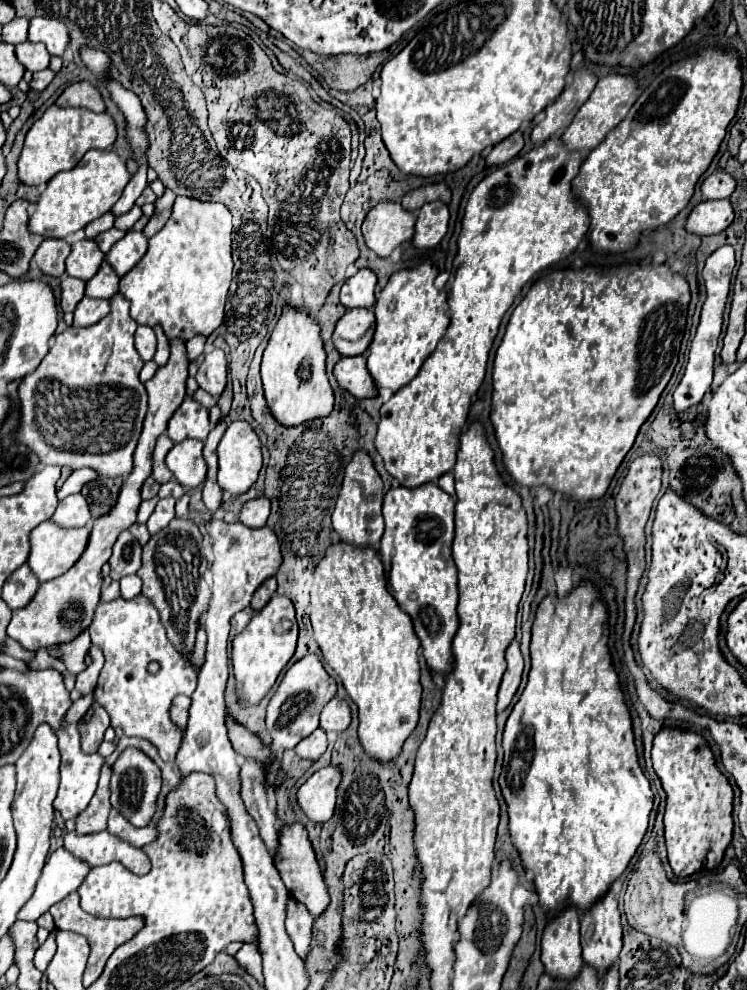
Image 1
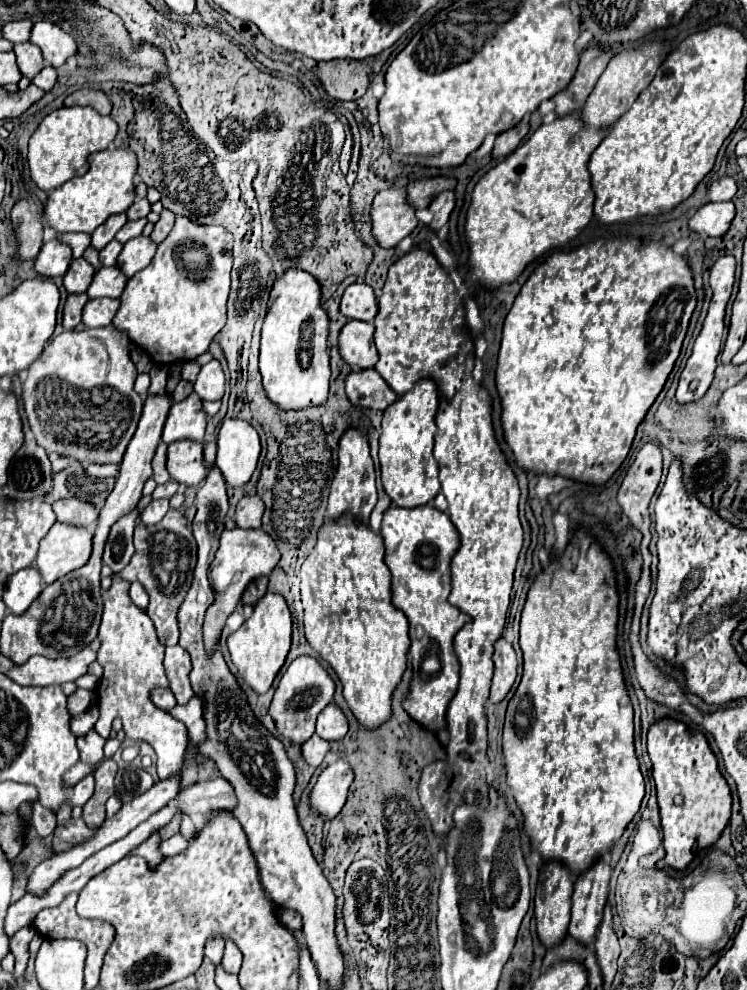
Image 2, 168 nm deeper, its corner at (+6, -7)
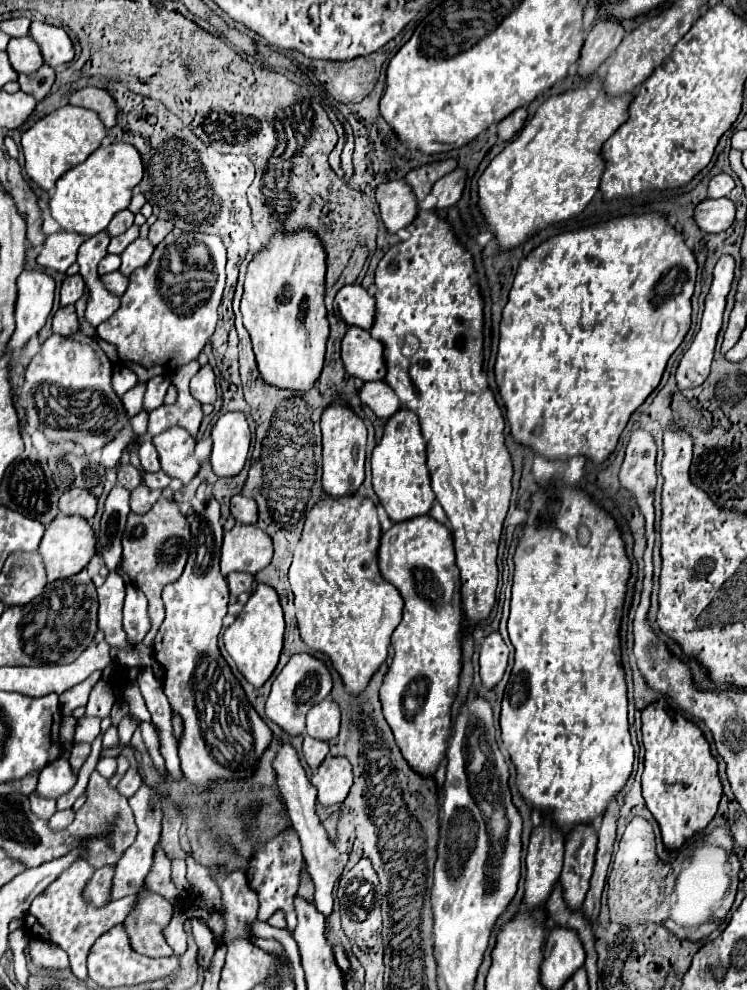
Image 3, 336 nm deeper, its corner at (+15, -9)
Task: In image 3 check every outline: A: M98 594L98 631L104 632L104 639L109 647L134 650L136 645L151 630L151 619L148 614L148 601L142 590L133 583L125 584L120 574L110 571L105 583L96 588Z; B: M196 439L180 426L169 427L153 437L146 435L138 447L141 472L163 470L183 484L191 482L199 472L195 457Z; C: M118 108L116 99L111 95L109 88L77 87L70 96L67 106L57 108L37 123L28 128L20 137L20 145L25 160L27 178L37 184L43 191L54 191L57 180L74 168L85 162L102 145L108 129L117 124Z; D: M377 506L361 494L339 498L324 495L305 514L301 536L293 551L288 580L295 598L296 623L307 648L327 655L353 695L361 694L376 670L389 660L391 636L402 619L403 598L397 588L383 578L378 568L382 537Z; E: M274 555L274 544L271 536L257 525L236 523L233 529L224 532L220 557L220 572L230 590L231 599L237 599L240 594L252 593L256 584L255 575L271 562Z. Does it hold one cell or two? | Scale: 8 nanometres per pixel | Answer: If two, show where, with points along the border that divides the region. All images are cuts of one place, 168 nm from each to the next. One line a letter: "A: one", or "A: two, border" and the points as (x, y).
A: two, border (126, 584), (121, 611), (121, 624), (127, 641), (134, 646)
B: two, border (151, 437), (150, 439), (158, 454), (161, 468)
C: two, border (68, 104), (71, 103), (75, 106), (92, 109), (107, 129)
D: one
E: two, border (253, 574), (244, 571), (232, 571), (226, 577)

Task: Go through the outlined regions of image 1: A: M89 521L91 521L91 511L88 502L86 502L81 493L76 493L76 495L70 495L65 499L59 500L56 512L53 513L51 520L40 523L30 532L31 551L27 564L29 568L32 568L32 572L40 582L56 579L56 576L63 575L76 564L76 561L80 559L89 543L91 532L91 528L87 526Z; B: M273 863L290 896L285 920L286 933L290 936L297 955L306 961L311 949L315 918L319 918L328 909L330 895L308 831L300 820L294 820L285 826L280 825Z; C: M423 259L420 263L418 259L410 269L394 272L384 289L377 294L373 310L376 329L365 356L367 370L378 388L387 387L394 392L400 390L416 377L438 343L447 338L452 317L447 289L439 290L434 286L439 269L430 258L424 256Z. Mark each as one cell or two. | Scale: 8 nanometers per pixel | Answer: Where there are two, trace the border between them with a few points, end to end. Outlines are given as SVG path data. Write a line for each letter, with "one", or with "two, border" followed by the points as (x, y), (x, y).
A: two, border (51, 520), (66, 527), (86, 526)
B: two, border (290, 897), (298, 900), (314, 918)
C: one

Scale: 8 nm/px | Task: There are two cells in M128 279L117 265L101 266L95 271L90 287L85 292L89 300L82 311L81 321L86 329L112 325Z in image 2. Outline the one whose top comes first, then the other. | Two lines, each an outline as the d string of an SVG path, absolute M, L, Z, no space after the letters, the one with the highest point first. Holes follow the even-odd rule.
M117 265L111 267L101 266L98 271L95 271L95 276L93 276L90 287L85 294L90 300L98 298L120 299L128 279L117 268Z
M89 299L82 311L82 324L86 326L86 329L112 325L112 319L114 319L114 315L119 308L119 304L119 299Z

